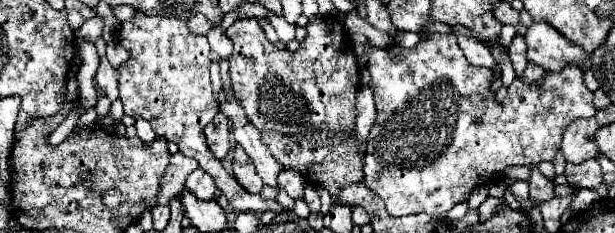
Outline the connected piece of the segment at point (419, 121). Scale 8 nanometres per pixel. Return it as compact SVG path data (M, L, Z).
M430 33L412 49L402 45L374 49L368 57L368 71L372 75L368 85L376 101L376 121L364 155L364 185L382 197L394 217L416 213L440 217L456 203L466 201L476 187L504 177L506 167L554 161L564 129L574 119L596 113L592 91L584 85L584 73L576 65L566 65L560 73L550 71L530 85L514 81L508 87L508 97L498 101L490 89L494 83L492 69L470 65L452 33Z

